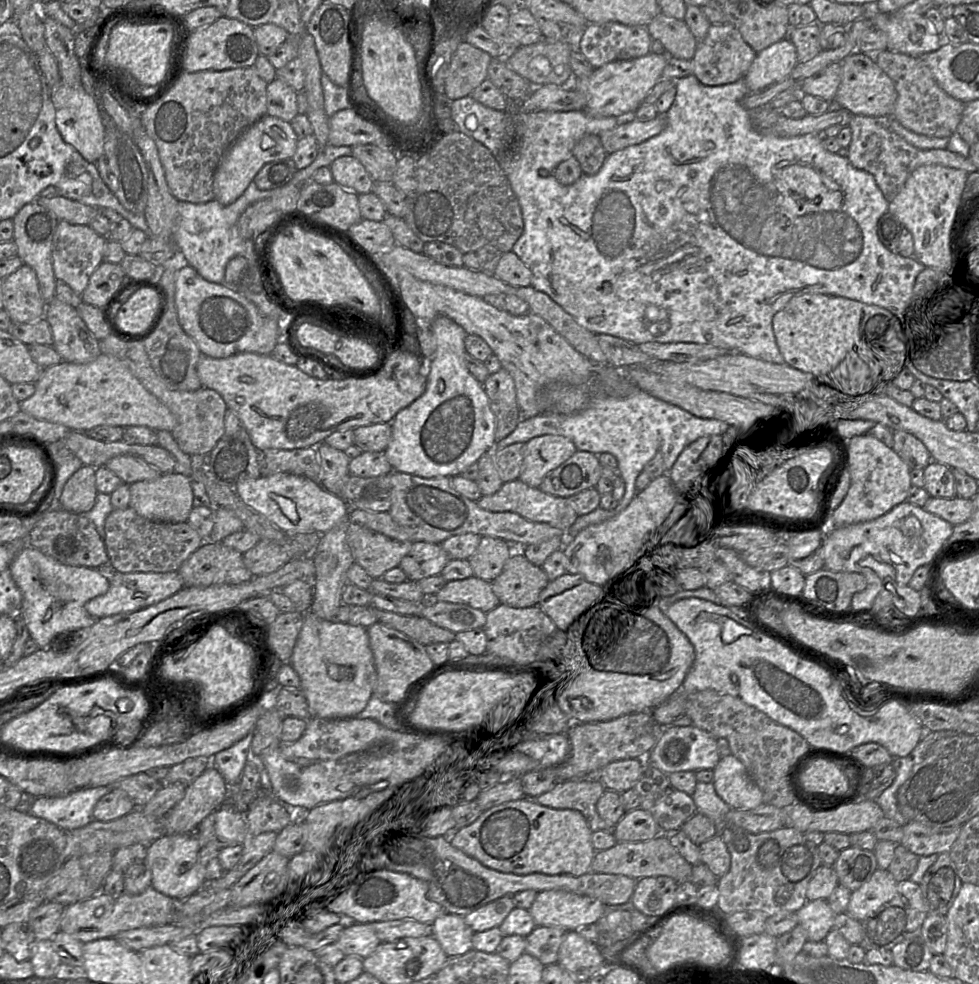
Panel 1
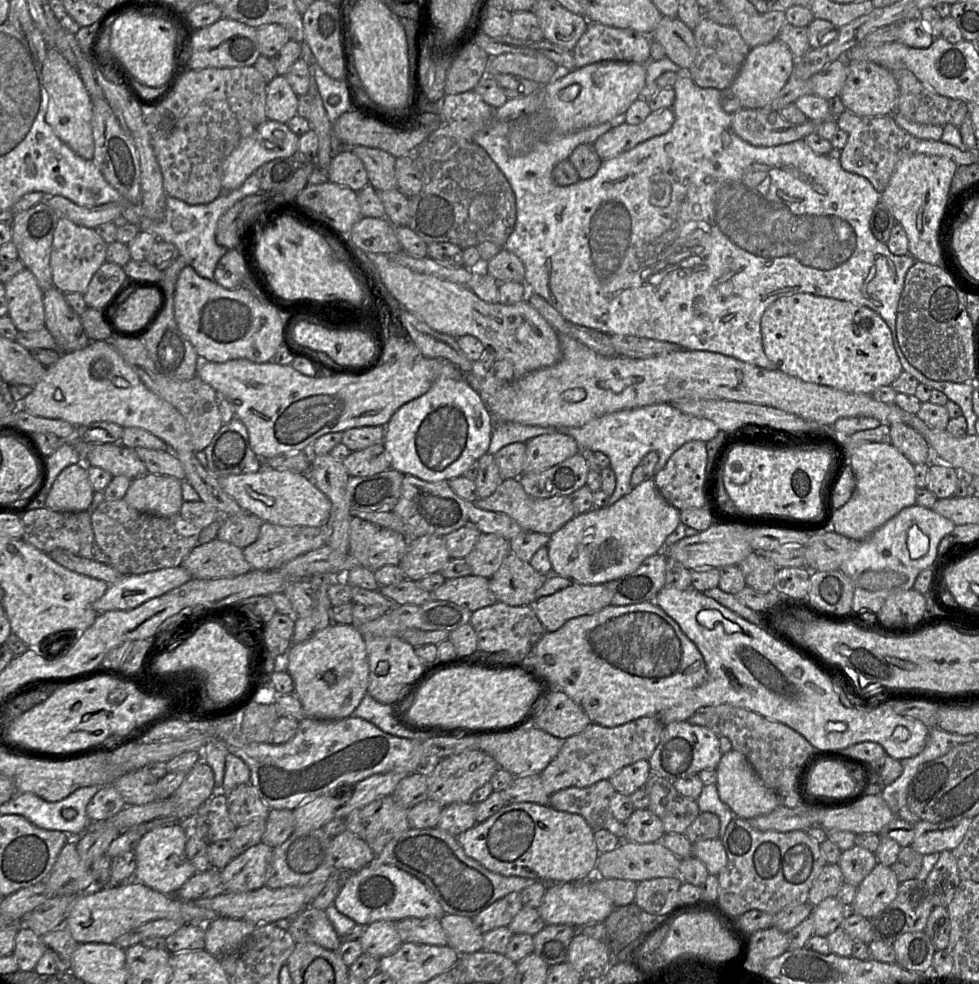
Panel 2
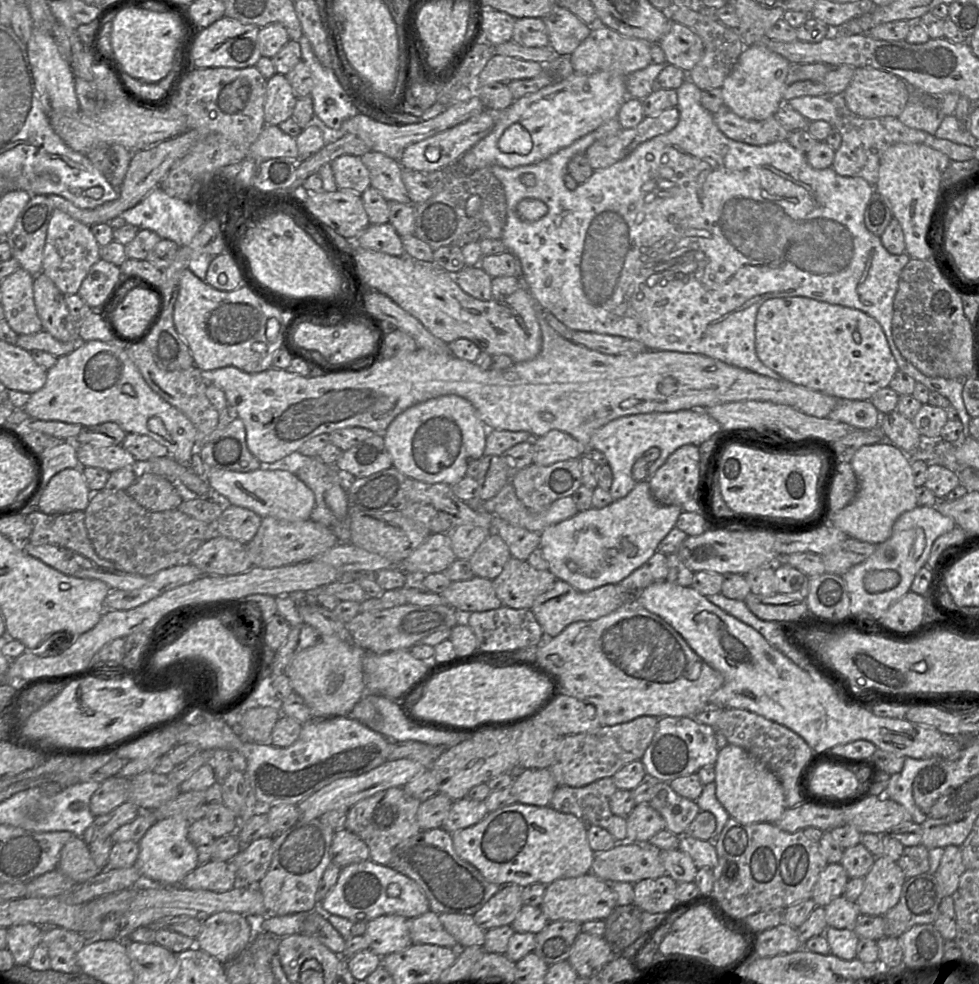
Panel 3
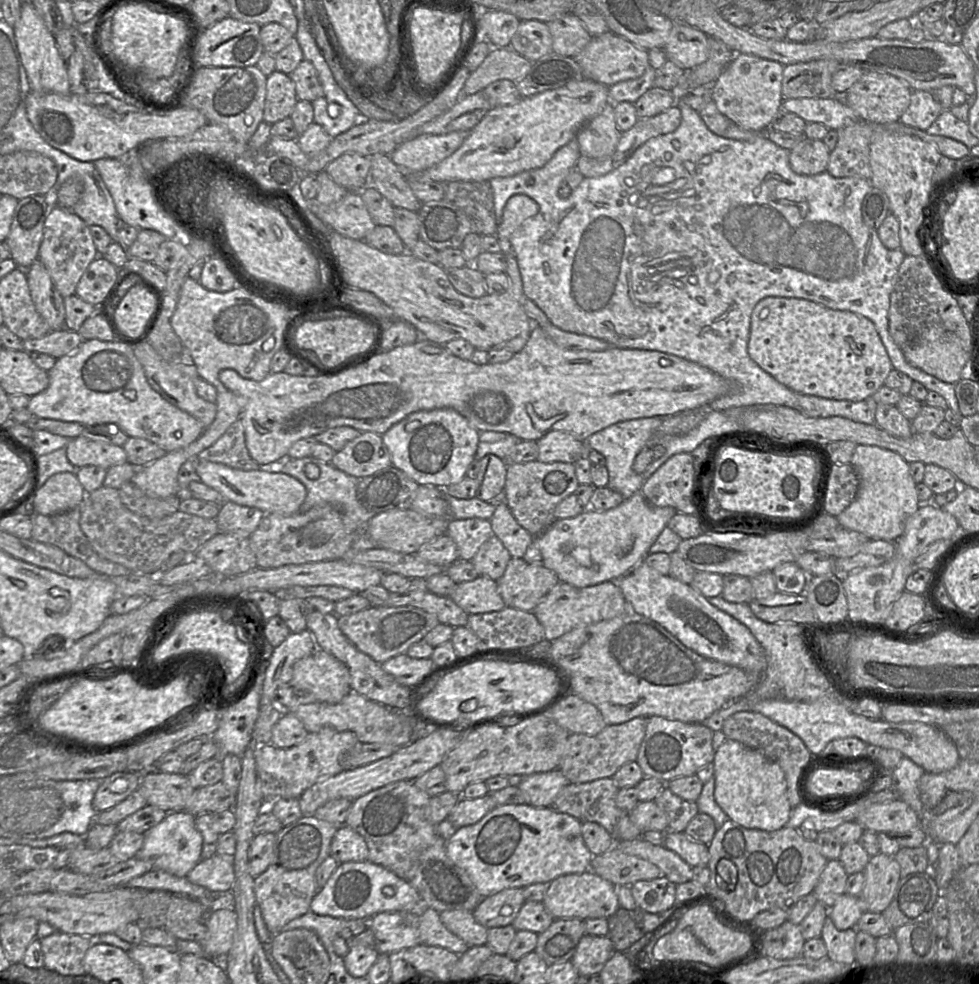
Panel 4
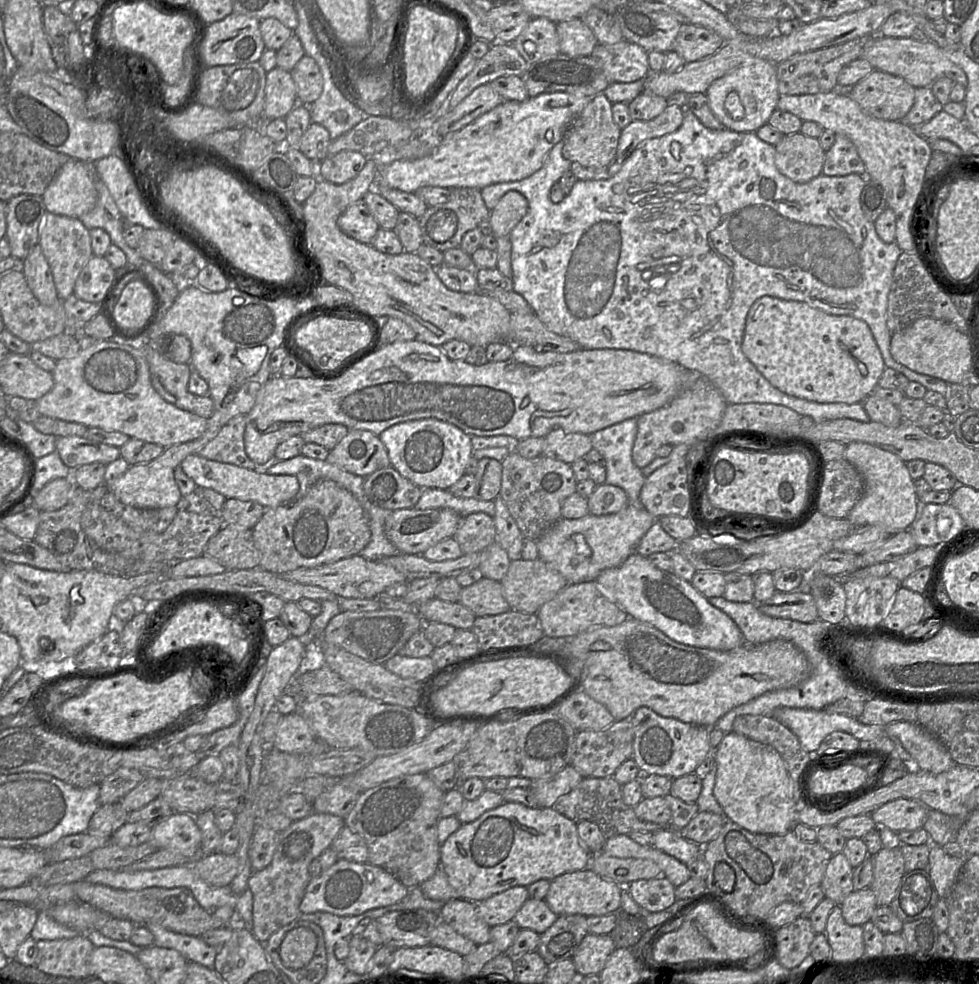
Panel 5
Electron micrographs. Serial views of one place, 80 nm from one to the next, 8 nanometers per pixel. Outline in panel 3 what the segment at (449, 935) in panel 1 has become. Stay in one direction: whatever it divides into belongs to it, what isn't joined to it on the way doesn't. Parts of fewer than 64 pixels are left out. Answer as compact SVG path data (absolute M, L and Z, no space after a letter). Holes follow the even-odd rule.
M439 914L443 928L452 935L459 948L483 947L485 931L474 921L473 915Z

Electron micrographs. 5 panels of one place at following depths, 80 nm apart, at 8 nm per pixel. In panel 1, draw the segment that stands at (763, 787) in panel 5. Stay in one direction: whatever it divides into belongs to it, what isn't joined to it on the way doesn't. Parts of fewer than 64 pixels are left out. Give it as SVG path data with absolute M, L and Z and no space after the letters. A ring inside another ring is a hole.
M734 755L721 757L713 772L718 796L732 809L749 810L764 803L762 791Z

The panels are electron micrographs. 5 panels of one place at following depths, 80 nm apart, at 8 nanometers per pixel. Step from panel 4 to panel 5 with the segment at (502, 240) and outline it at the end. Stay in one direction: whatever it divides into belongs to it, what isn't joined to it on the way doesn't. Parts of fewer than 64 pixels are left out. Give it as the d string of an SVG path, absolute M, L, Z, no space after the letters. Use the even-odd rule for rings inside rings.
M508 191L490 212L488 229L496 238L508 237L527 211L527 199L517 191Z

